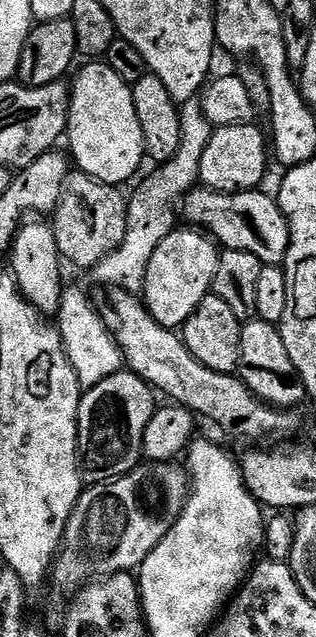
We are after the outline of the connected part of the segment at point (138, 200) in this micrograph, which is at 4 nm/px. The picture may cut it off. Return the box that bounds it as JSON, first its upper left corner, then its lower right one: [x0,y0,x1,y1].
[92,98,215,294]

